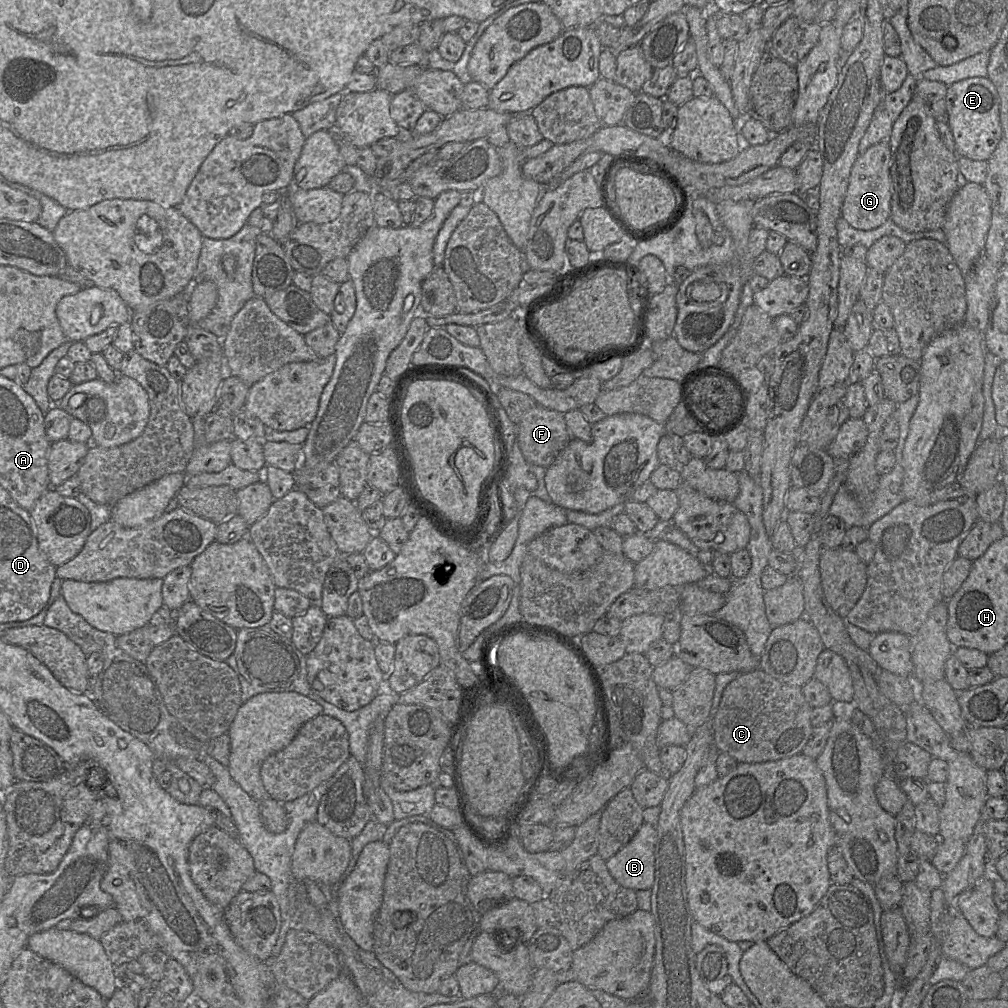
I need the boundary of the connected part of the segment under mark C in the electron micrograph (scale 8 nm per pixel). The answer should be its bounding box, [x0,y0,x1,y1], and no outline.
[712,669,812,763]

